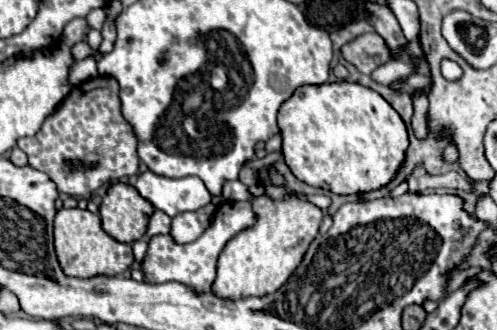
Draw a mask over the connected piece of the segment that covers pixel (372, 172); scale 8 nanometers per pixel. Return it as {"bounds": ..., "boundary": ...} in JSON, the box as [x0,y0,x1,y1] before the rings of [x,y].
{"bounds":[280,82,408,196],"boundary":[[[352,82],[302,86],[280,106],[282,152],[292,174],[316,188],[348,196],[388,186],[406,162],[408,130],[400,114],[374,90]]]}

